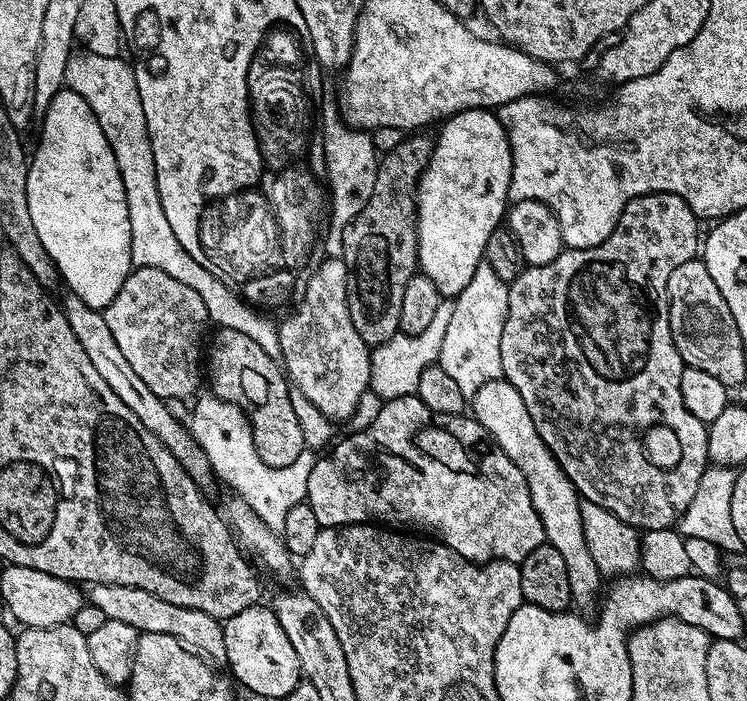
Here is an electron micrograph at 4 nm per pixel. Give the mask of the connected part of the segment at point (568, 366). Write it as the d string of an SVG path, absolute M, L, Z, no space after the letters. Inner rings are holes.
M655 192L645 196L635 196L629 200L626 210L622 210L616 228L602 242L593 248L568 248L560 253L554 262L546 266L528 266L518 279L508 284L508 309L506 310L506 326L502 326L502 370L503 379L509 380L522 394L522 402L526 402L526 410L530 410L530 418L534 418L534 430L538 430L538 438L546 442L546 446L556 456L564 473L570 478L577 493L583 499L596 503L600 507L615 514L630 527L643 530L662 530L672 528L680 515L688 509L694 494L698 491L698 482L705 468L709 467L708 429L682 402L682 370L686 365L674 346L674 338L670 334L670 318L668 317L668 283L670 274L682 262L697 259L702 248L701 221L690 210L690 206L682 198L665 192ZM651 428L665 428L676 439L678 453L670 462L662 462L650 452L644 452L644 439Z

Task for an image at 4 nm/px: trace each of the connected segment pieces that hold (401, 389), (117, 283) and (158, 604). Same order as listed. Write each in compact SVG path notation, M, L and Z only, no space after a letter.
M441 306L434 313L433 320L426 325L426 330L422 330L422 334L414 334L413 336L398 334L394 338L375 345L371 349L370 388L383 401L417 395L422 370L426 370L431 364L439 361L440 351L442 350L442 338L446 338L448 314L449 309Z
M67 86L61 88L54 98L50 98L50 106L42 114L42 120L40 141L36 144L36 153L31 153L26 178L26 206L30 206L30 222L34 230L38 230L38 238L42 238L46 254L56 263L59 279L68 287L67 291L82 298L86 306L103 310L114 302L134 267L130 210L126 206L122 174L118 170L114 150L110 150L110 142L106 142L106 134L102 134L102 126L98 126L98 118L94 118L94 110L90 110L90 102L86 102L82 94Z
M93 584L87 589L86 600L87 603L98 606L98 610L102 610L108 620L126 622L126 626L134 626L137 633L170 634L170 638L178 638L184 648L189 648L209 664L224 666L228 663L224 625L202 610L174 606L174 602L166 602L158 598L158 594L150 594L150 590L142 590L138 586Z

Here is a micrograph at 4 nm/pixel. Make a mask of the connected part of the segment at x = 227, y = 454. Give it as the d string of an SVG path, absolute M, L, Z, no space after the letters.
M211 394L198 395L198 406L187 417L186 427L194 439L200 443L208 459L208 467L218 479L229 484L235 495L244 500L266 522L271 532L283 533L286 526L286 514L294 506L305 503L310 482L310 470L317 462L315 451L306 450L290 462L290 466L271 468L262 462L254 446L252 430L248 426L248 417L236 404L226 402Z

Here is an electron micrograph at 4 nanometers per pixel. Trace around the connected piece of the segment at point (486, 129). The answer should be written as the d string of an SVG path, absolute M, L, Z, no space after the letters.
M487 108L457 112L439 128L416 191L416 262L422 275L434 282L441 297L455 298L466 290L470 278L474 278L474 270L484 263L486 242L505 219L512 190L512 151L499 115Z

